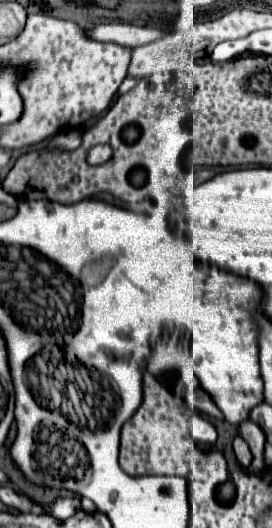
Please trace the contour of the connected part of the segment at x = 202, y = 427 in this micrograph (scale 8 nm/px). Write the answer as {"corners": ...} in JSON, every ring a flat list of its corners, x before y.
{"corners":[[194,414,190,418,190,434,194,440,204,444,214,444,218,437,216,428,206,418,202,418,202,414]]}

